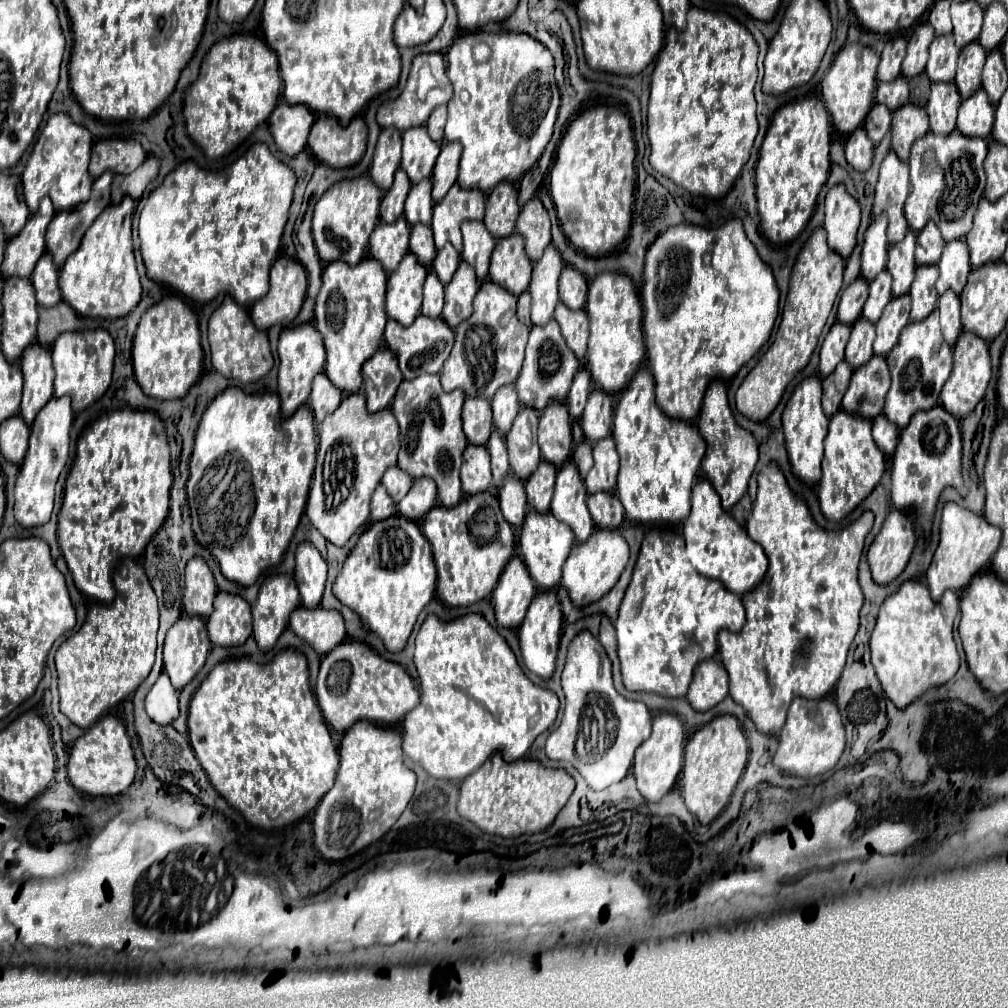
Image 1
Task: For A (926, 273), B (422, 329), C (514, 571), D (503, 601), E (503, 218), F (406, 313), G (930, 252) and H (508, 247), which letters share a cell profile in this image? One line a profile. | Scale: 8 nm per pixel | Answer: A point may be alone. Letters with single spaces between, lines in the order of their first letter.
A
B
C D
E
F
G
H

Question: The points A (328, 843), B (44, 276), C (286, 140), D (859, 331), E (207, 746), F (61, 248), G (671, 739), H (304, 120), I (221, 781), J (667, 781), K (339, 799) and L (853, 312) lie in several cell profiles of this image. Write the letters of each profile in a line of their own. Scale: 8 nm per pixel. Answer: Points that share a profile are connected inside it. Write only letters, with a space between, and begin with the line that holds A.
A K
B
C H
D
E I
F
G J
L

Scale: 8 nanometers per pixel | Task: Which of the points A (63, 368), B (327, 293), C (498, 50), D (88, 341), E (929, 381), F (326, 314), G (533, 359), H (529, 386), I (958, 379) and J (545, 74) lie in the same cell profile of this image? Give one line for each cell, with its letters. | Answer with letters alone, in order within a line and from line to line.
A D
B F
C J
E
G H
I

